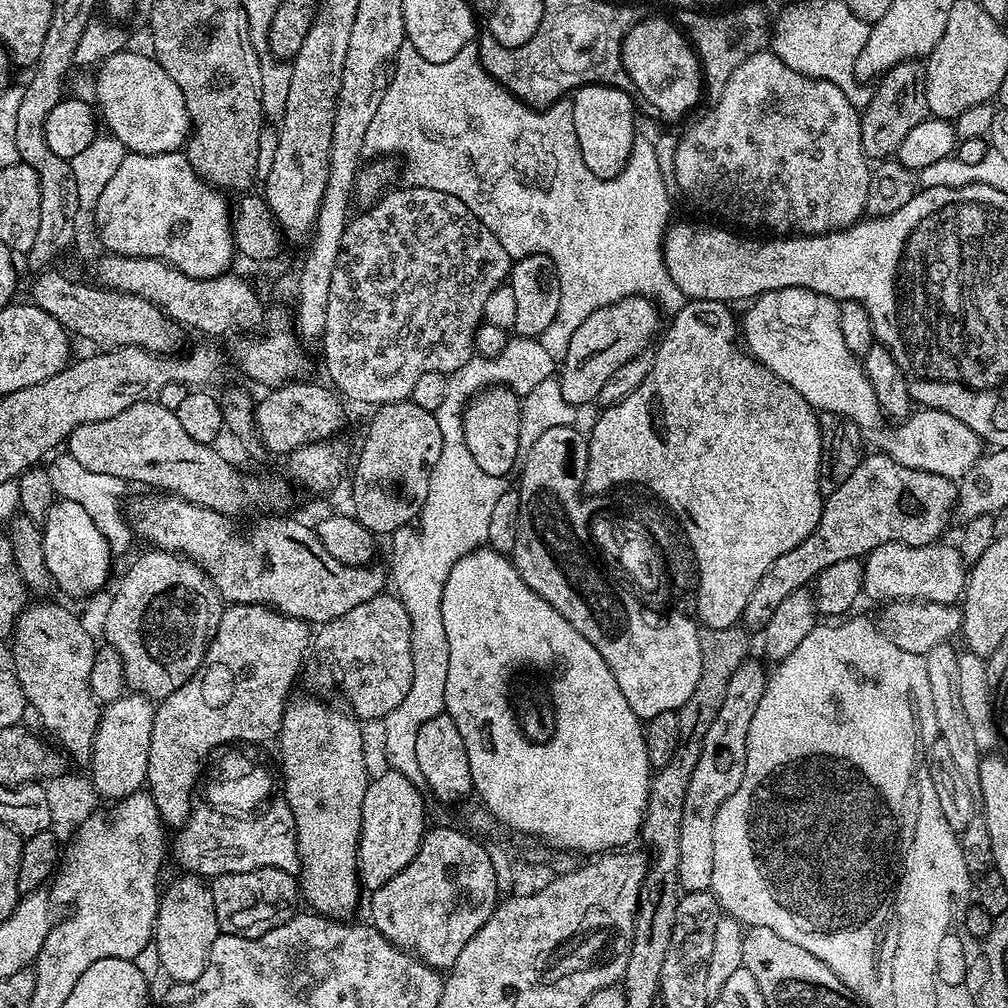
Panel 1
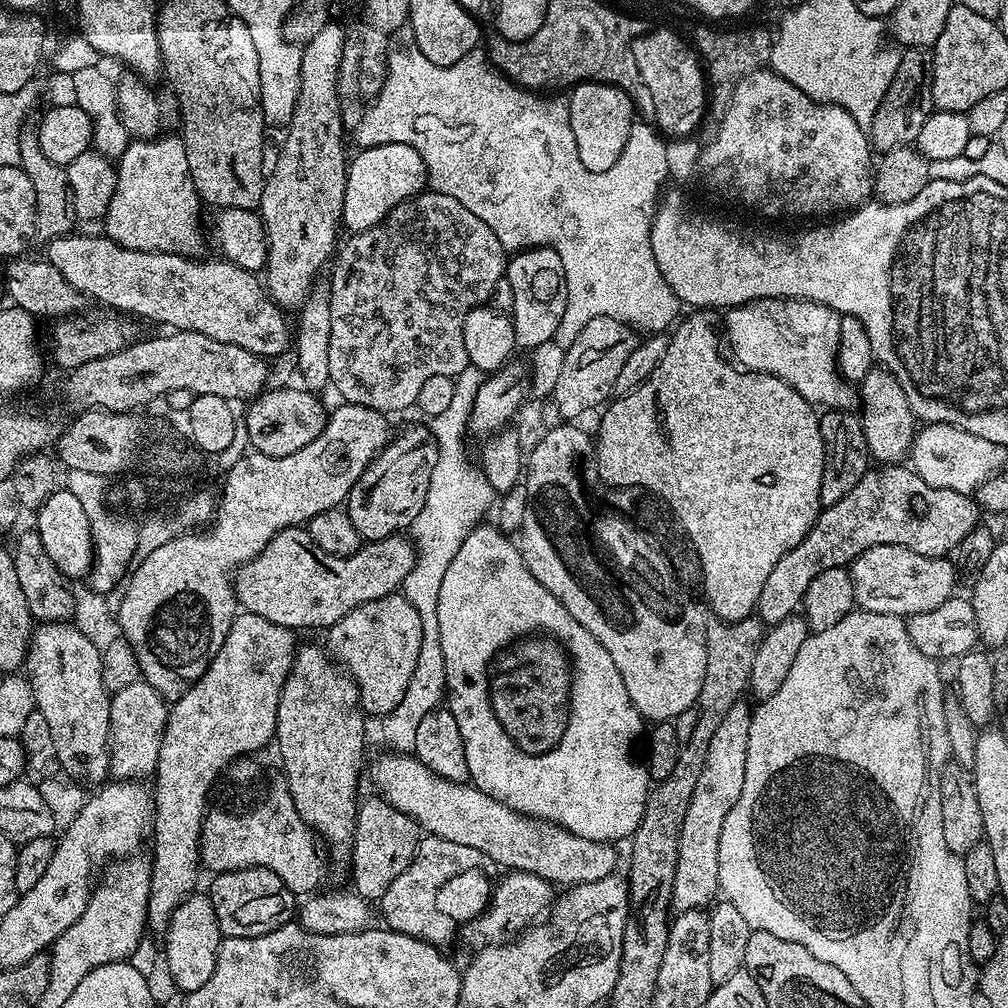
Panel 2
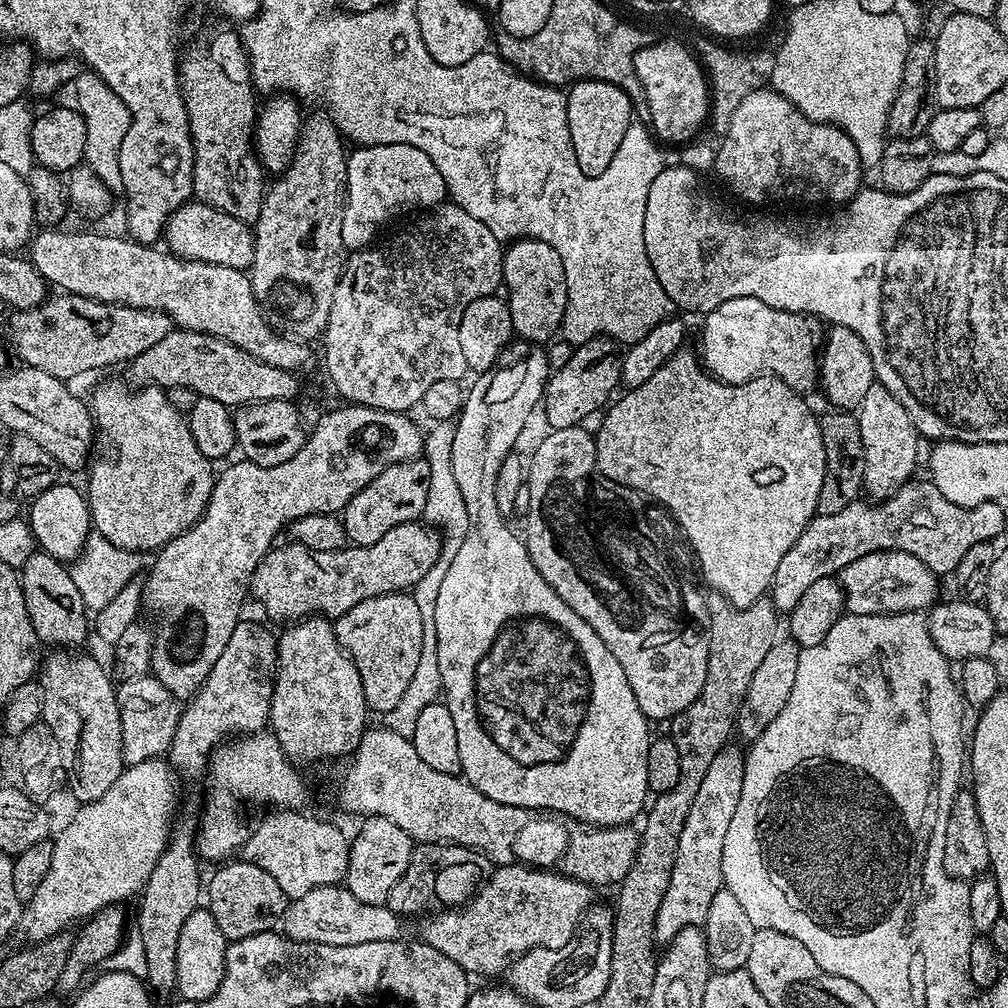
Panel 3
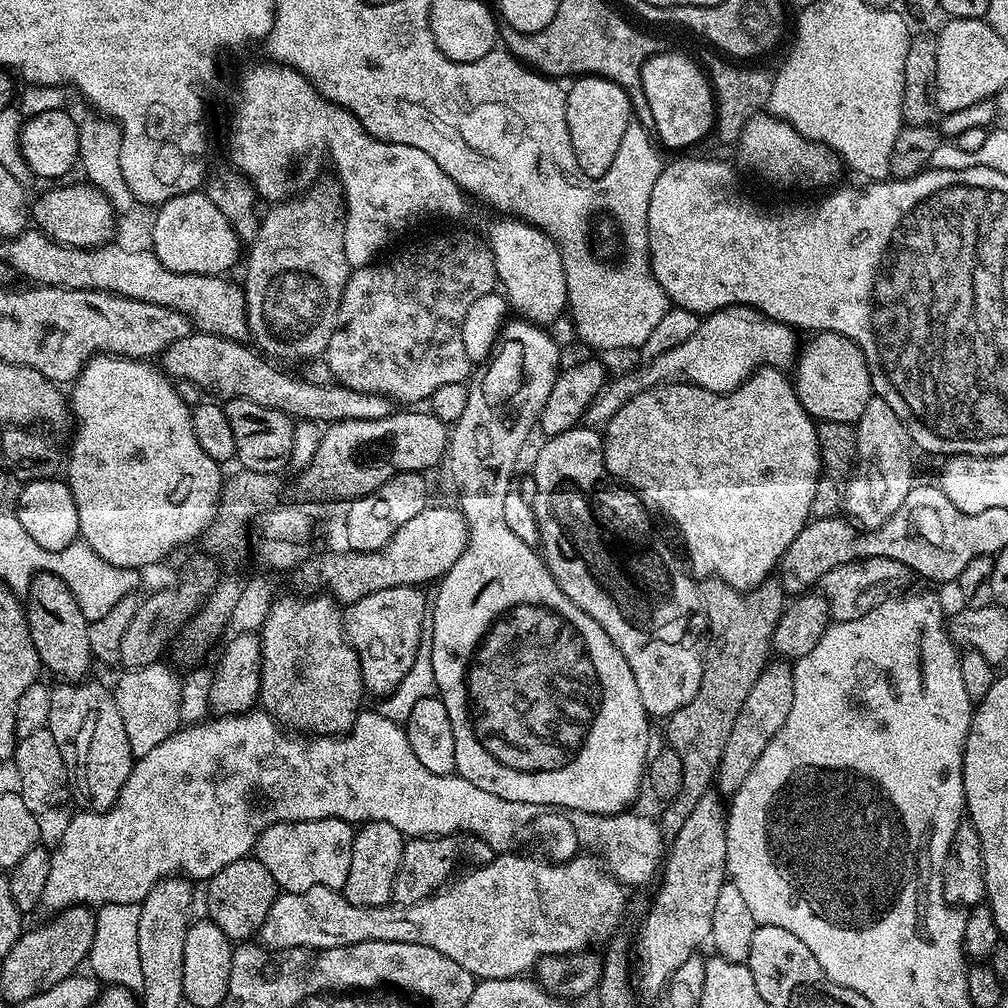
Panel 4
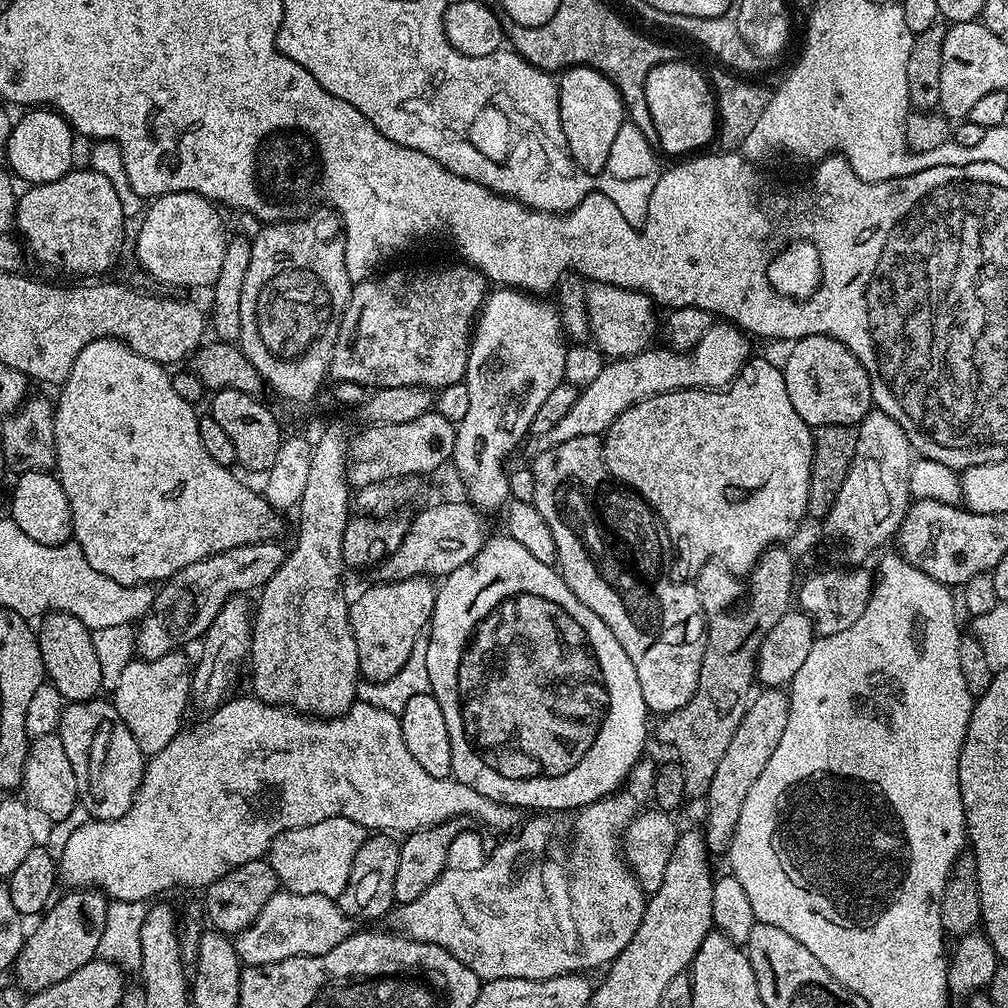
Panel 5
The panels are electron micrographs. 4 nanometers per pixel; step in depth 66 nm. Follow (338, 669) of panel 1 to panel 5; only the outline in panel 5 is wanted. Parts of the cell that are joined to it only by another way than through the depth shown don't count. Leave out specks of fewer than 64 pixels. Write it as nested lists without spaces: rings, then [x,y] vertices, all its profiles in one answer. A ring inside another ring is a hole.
[[[411,576],[405,580],[376,582],[357,600],[351,601],[348,621],[358,646],[360,674],[365,680],[389,680],[406,666],[414,642],[429,627],[436,605],[437,585],[429,577]]]

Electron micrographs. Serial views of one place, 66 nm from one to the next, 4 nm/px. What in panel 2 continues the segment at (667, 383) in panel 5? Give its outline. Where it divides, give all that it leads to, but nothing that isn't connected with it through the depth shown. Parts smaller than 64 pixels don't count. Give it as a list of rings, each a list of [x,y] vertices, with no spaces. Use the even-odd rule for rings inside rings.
[[[770,298],[769,300],[752,300],[748,304],[738,305],[737,308],[729,308],[725,316],[728,317],[722,320],[722,332],[726,337],[726,348],[730,356],[732,351],[731,359],[741,369],[770,374],[786,382],[786,386],[798,390],[798,394],[802,394],[802,398],[806,398],[809,404],[824,410],[852,410],[857,407],[857,389],[841,376],[840,365],[836,363],[841,313],[813,300]]]

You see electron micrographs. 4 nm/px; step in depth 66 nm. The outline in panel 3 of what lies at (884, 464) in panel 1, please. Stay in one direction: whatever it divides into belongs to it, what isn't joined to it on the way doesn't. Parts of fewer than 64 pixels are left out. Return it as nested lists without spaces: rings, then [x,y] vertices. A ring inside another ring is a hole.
[[[931,482],[903,484],[892,496],[879,502],[857,502],[838,510],[838,514],[815,515],[802,530],[798,542],[786,550],[778,570],[774,570],[770,603],[777,613],[790,614],[798,598],[818,578],[836,576],[843,568],[871,552],[914,554],[931,572],[955,573],[966,550],[978,542],[992,542],[1004,528],[1004,512],[995,500],[977,508],[954,506]]]

